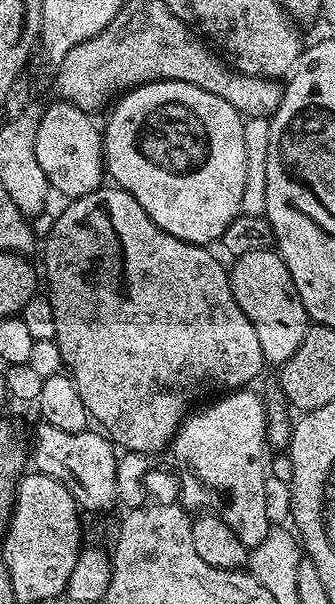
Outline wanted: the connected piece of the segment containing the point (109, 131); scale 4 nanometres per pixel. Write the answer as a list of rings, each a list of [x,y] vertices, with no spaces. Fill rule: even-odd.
[[[173,81],[149,82],[120,93],[110,110],[107,126],[105,122],[101,130],[103,160],[110,181],[129,192],[145,208],[153,224],[165,232],[195,246],[218,243],[225,228],[241,213],[241,196],[245,196],[244,115],[221,96],[202,91],[193,84]]]

